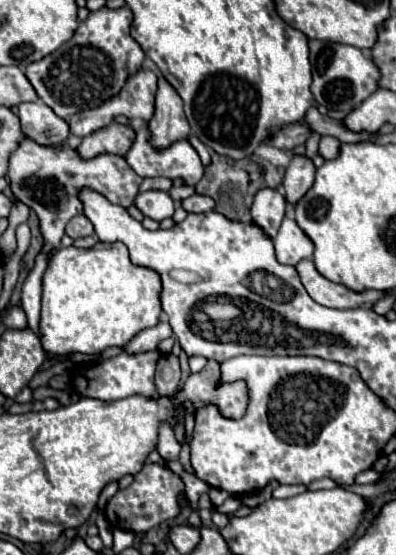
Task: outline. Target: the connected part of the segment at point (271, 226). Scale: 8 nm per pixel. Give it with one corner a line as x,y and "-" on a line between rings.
260,190
252,202
250,214
252,214
252,224
262,228
262,232
268,238
274,238
282,218
286,216
286,198
278,190

